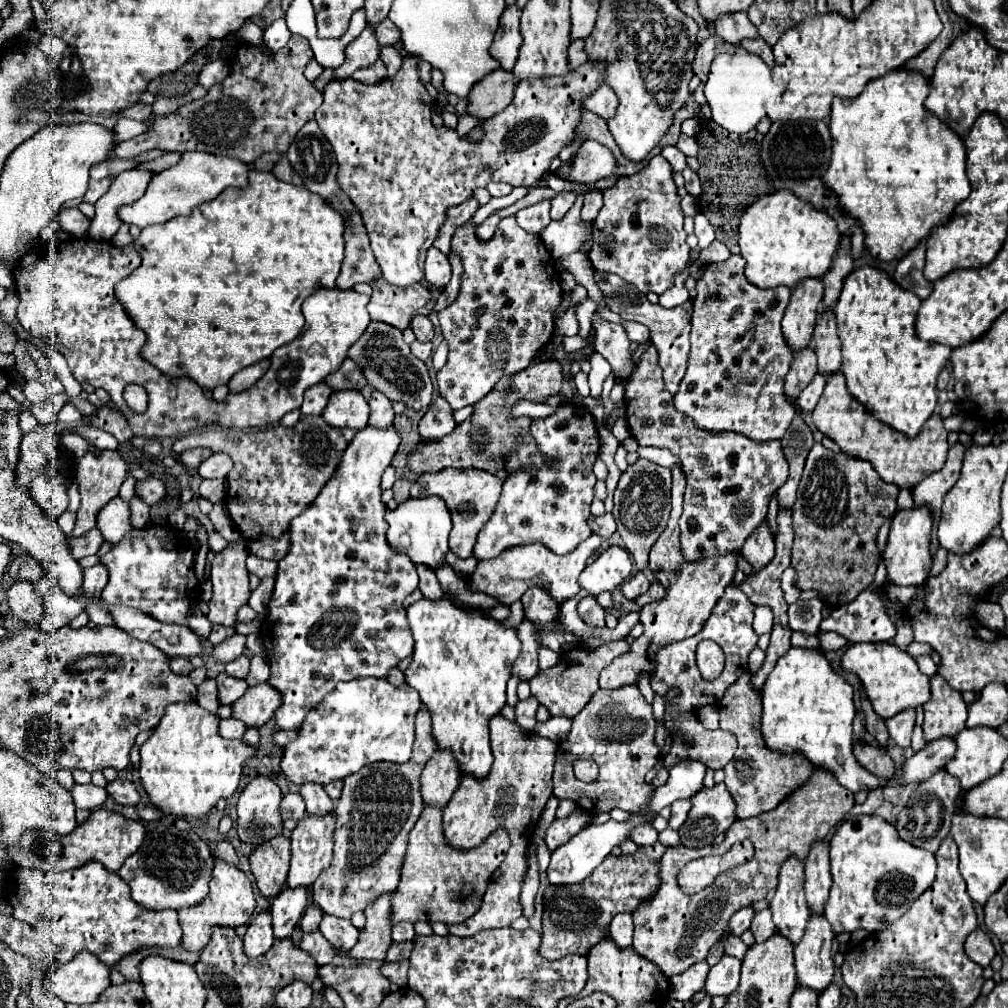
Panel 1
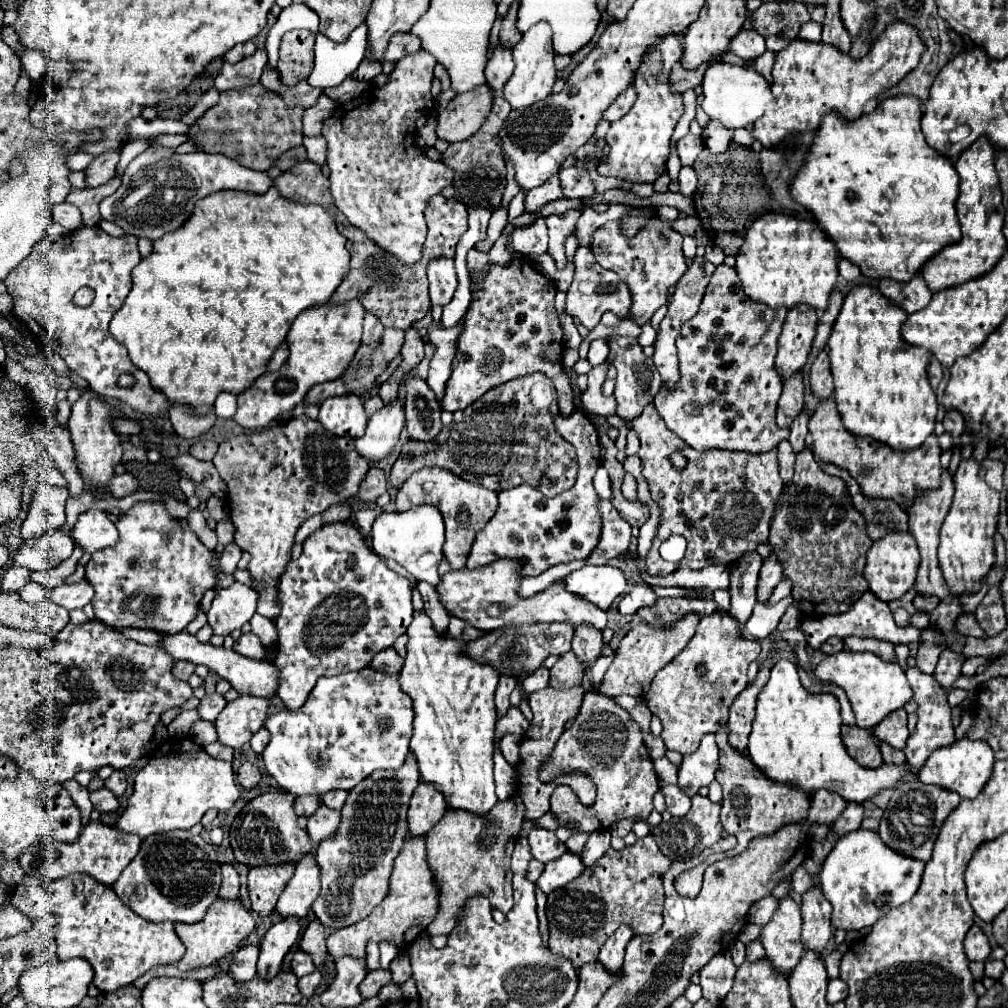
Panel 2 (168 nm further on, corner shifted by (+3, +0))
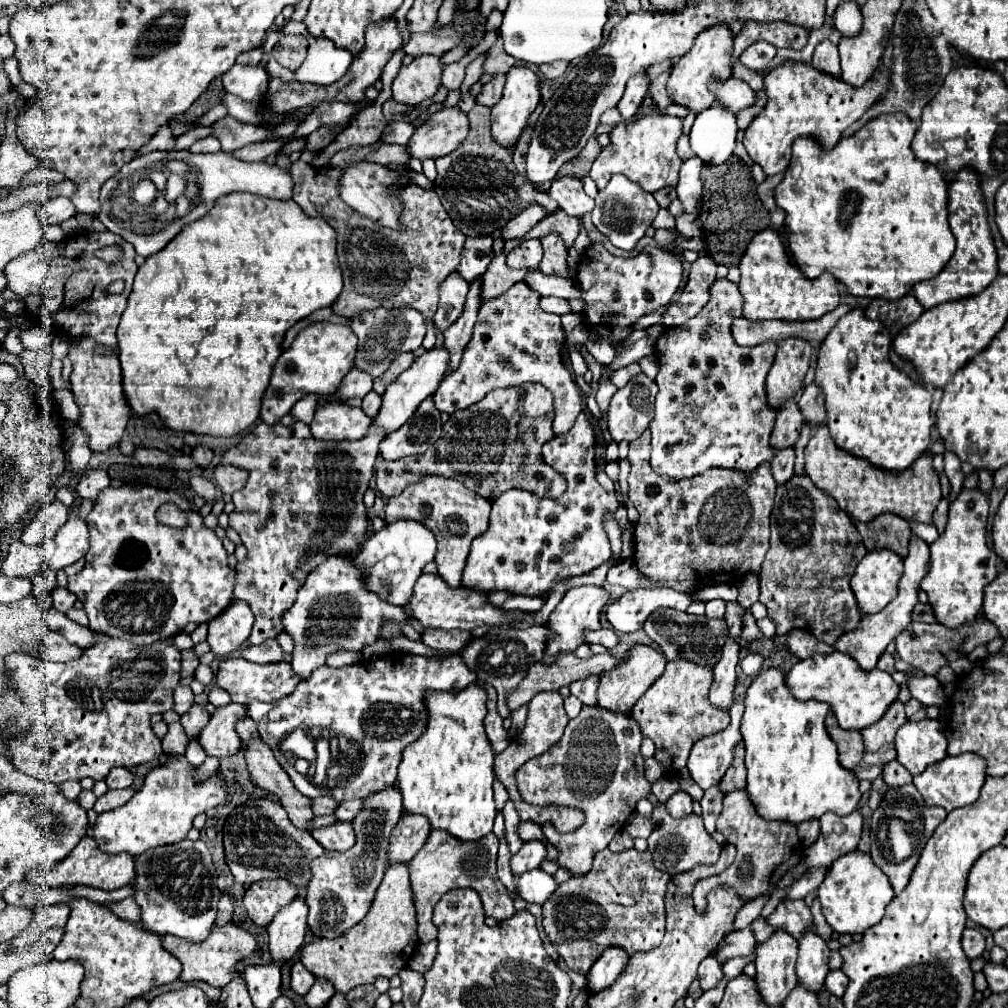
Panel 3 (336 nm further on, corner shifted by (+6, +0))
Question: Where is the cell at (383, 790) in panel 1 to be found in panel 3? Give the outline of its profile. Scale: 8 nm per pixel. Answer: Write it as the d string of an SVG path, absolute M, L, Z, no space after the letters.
M393 785L365 799L365 807L353 819L357 843L349 851L345 853L325 851L311 863L313 879L307 887L305 903L309 907L307 925L313 931L313 935L325 939L339 937L367 915L375 891L385 875L389 837L399 819L401 819L401 795Z

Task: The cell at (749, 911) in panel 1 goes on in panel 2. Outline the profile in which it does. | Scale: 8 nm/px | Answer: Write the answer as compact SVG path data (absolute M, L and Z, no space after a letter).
M774 897L760 899L758 903L754 903L754 907L750 907L748 921L750 921L750 923L754 923L756 927L760 927L760 929L762 929L762 927L770 921L770 917L772 917L772 913L774 913L776 905L778 905L778 899L774 899Z

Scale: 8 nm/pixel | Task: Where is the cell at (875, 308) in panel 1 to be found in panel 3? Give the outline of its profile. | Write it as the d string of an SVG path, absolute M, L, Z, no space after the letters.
M853 309L833 327L831 335L827 335L827 339L821 343L815 367L815 385L825 397L827 427L835 445L859 459L867 459L871 465L883 471L903 473L931 445L931 391L893 367L889 361L889 349L891 335L887 335L887 329L881 323L865 319L863 309Z

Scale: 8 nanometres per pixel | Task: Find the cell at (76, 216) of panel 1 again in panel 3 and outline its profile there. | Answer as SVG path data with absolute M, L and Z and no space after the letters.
M55 197L47 203L43 203L37 211L37 217L41 223L61 223L77 213L75 205L67 197Z

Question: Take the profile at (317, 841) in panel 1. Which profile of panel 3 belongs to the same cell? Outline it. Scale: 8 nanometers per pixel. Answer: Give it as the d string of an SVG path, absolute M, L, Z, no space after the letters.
M297 897L291 905L285 905L279 911L279 915L275 915L271 925L267 927L267 933L269 933L269 953L271 953L271 959L273 961L281 961L281 963L291 961L297 955L297 951L303 947L305 933L307 933L307 905L305 905L305 901Z

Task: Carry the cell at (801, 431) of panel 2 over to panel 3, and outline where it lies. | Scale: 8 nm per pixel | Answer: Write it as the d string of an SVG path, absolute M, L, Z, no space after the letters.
M791 447L779 451L773 457L771 471L773 471L773 477L775 477L777 485L783 485L783 483L787 483L787 479L793 477L793 461L795 461L795 451Z

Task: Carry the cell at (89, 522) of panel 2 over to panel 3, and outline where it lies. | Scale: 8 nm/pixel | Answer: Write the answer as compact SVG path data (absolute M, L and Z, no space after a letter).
M69 517L69 521L55 535L55 553L43 561L43 573L57 573L67 565L73 565L81 557L85 557L89 549L89 530L85 521L77 517Z

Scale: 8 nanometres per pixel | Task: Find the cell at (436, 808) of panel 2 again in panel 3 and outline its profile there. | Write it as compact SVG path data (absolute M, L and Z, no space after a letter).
M403 815L389 839L389 865L409 863L425 845L431 827L423 815Z

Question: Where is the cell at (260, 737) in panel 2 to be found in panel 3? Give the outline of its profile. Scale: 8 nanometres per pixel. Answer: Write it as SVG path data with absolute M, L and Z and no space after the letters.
M249 717L237 721L237 723L235 723L235 731L239 733L241 739L251 739L253 735L257 735L257 727L255 727L255 723L253 723Z

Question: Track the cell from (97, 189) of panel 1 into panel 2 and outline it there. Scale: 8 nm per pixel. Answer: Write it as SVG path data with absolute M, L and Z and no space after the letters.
M132 139L132 141L128 141L128 143L124 145L120 163L118 163L118 167L116 167L116 175L122 175L124 169L128 167L128 163L130 163L132 159L136 159L142 151L146 151L148 143L150 143L150 139Z

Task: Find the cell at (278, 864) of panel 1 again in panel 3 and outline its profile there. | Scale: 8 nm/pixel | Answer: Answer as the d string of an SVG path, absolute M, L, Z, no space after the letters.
M263 879L253 883L245 889L243 905L247 909L249 919L259 925L267 927L275 913L291 903L297 897L297 887L285 879Z

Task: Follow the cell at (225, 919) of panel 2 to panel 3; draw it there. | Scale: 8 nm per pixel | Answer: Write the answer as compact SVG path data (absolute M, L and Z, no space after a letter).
M227 923L223 927L213 927L211 935L207 937L207 941L199 943L199 945L193 945L193 943L187 943L183 939L175 939L173 935L165 935L163 937L163 947L181 961L183 965L183 971L181 971L181 981L185 983L191 983L191 981L205 981L217 989L221 989L223 985L227 985L231 981L231 975L237 971L237 963L243 961L245 957L249 957L255 949L257 949L257 943L255 943L255 937L247 931L243 931L239 925L235 923Z

